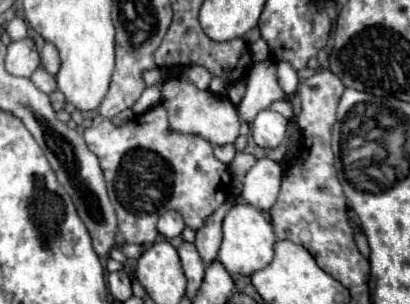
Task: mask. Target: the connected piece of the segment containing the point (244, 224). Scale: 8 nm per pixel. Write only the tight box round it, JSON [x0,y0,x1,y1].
[219,203,277,275]

